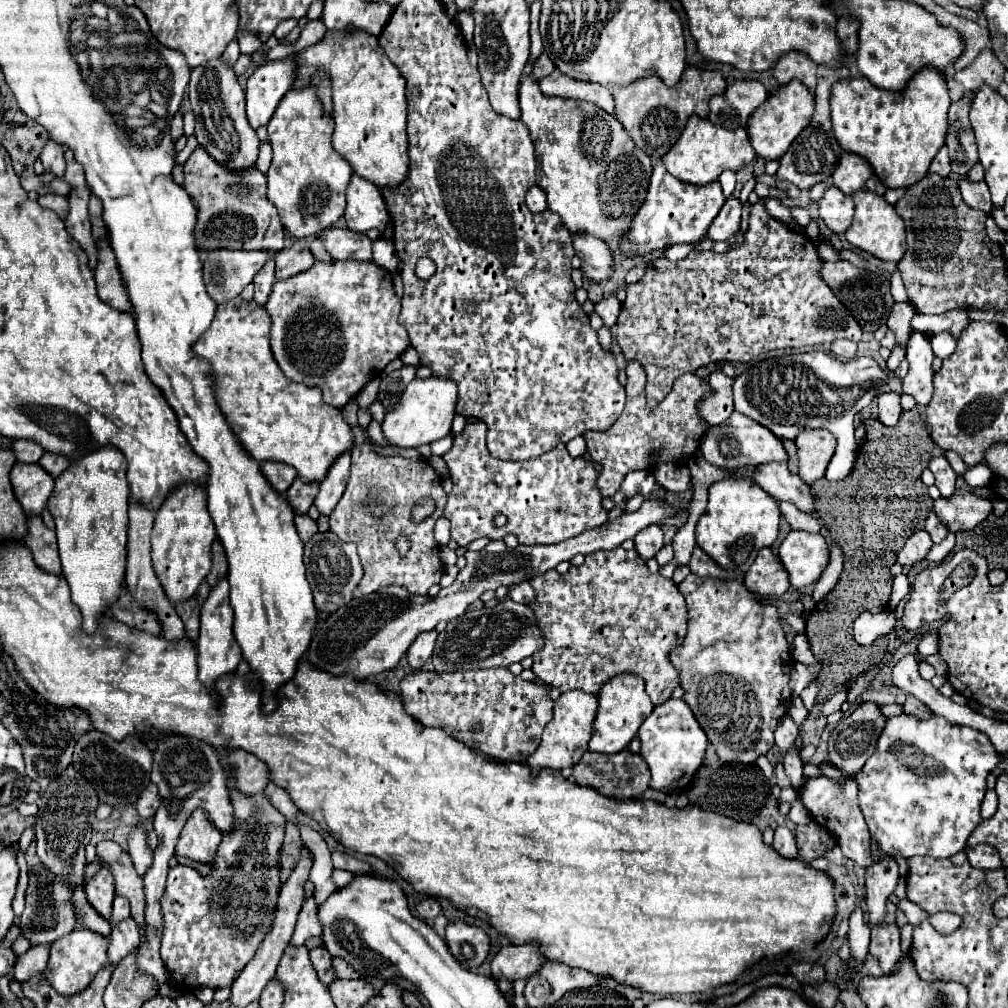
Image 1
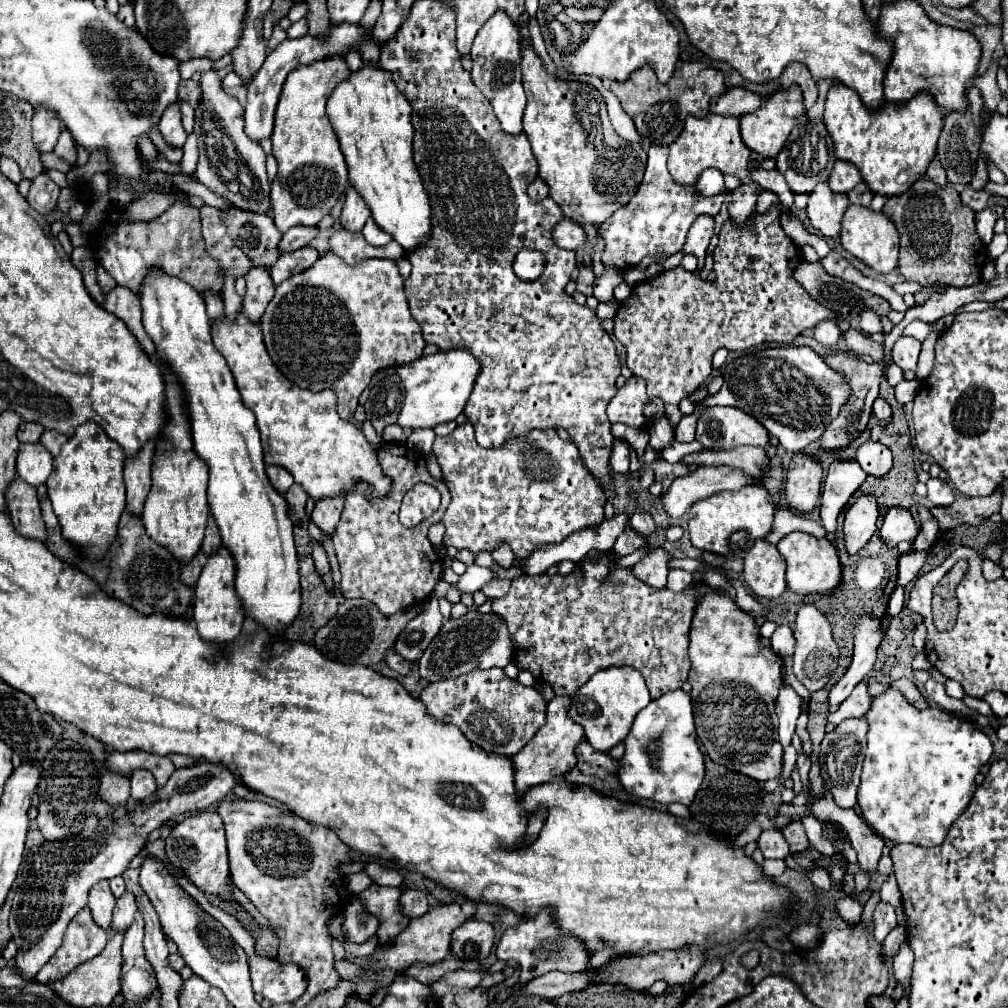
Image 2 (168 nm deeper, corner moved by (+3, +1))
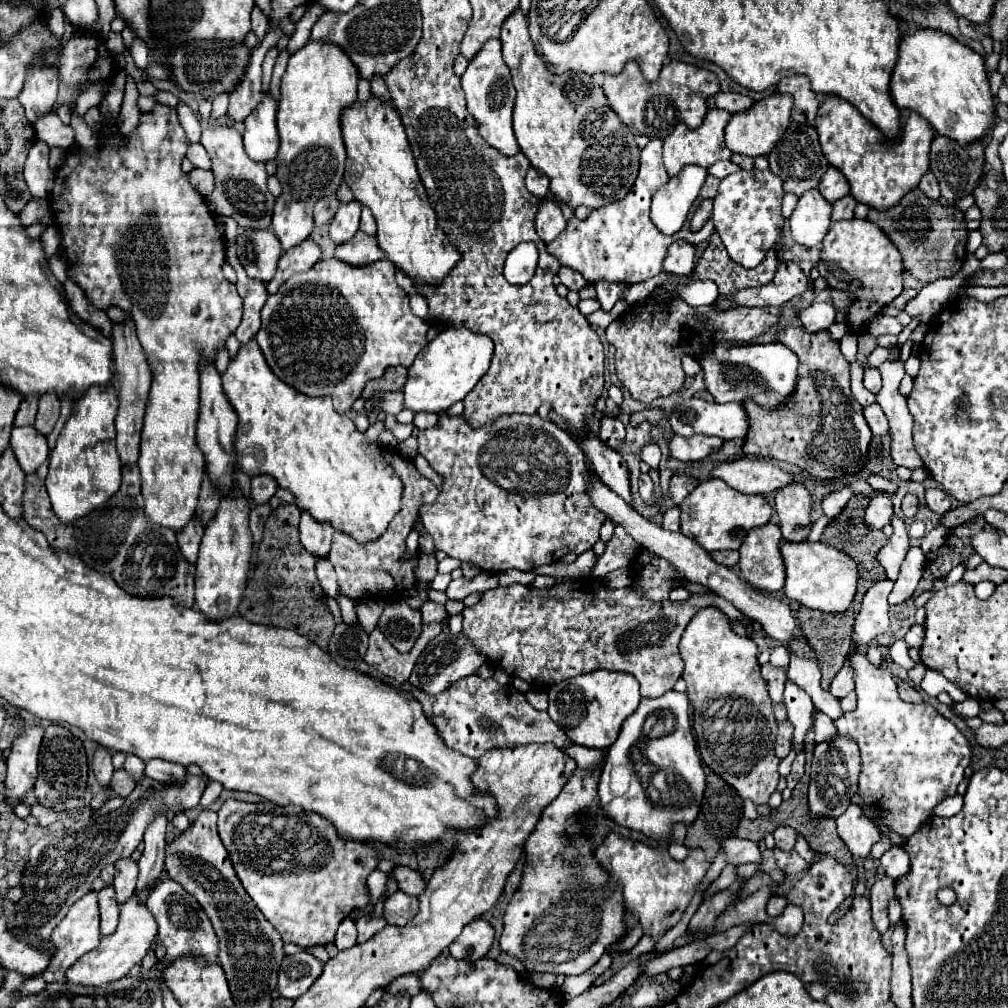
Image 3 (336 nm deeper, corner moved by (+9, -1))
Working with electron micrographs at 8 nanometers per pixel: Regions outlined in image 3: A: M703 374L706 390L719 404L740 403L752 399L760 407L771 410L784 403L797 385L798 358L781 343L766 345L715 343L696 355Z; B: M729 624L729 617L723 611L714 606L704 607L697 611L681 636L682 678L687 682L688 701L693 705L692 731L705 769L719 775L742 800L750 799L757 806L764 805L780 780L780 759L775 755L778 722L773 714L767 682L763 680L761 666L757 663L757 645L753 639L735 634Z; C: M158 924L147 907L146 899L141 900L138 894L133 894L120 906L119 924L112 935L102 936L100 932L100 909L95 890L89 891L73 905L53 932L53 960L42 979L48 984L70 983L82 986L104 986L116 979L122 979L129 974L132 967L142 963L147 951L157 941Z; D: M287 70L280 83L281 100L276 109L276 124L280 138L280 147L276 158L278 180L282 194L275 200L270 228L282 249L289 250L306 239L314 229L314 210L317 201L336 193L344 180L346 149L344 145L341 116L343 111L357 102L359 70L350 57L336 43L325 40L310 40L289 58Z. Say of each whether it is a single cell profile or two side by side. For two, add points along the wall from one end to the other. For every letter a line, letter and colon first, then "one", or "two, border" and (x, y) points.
A: one
B: one
C: two, border (102, 936), (92, 950), (83, 954), (65, 972), (67, 980)
D: one

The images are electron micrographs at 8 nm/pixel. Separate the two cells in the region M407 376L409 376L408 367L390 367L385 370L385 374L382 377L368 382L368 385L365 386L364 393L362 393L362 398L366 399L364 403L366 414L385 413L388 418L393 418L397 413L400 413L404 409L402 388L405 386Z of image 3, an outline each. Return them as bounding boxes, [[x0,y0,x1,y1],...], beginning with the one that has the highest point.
[[362,367,409,400],[364,391,404,418]]

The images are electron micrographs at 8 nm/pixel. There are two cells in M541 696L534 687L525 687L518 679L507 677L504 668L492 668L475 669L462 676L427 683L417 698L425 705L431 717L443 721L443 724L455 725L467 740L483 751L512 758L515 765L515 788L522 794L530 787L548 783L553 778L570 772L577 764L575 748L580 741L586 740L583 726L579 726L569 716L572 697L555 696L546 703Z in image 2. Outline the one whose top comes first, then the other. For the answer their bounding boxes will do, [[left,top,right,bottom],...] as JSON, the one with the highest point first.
[[417,668,548,758],[512,696,586,794]]

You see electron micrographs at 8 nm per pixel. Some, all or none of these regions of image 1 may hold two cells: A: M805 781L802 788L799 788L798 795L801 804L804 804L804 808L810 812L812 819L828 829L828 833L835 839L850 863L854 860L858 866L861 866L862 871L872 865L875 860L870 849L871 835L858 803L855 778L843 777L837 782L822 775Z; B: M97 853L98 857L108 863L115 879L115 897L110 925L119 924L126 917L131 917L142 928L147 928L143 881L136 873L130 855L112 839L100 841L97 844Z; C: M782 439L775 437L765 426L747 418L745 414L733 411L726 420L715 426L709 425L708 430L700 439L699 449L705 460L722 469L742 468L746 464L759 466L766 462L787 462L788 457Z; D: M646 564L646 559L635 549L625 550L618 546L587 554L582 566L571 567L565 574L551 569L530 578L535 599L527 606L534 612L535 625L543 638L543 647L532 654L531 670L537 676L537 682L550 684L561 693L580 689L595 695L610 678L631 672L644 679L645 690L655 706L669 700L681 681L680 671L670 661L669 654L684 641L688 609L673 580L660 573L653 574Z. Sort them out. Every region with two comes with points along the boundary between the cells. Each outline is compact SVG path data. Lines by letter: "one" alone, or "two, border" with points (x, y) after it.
A: one
B: two, border (115, 895), (122, 895), (126, 899), (131, 916)
C: one
D: one

